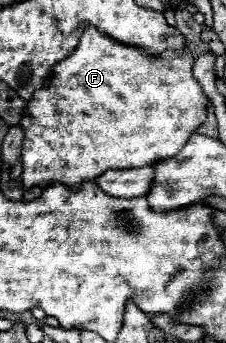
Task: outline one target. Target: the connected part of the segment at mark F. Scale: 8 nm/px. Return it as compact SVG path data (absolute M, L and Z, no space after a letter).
M88 26L74 54L54 66L48 86L38 90L36 98L28 102L20 122L26 132L22 144L24 188L30 190L32 186L50 186L56 182L68 188L80 188L82 182L96 180L106 170L142 168L174 158L190 136L206 122L208 114L208 96L194 78L192 64L194 56L188 48L152 54L138 46L114 42L114 38Z

